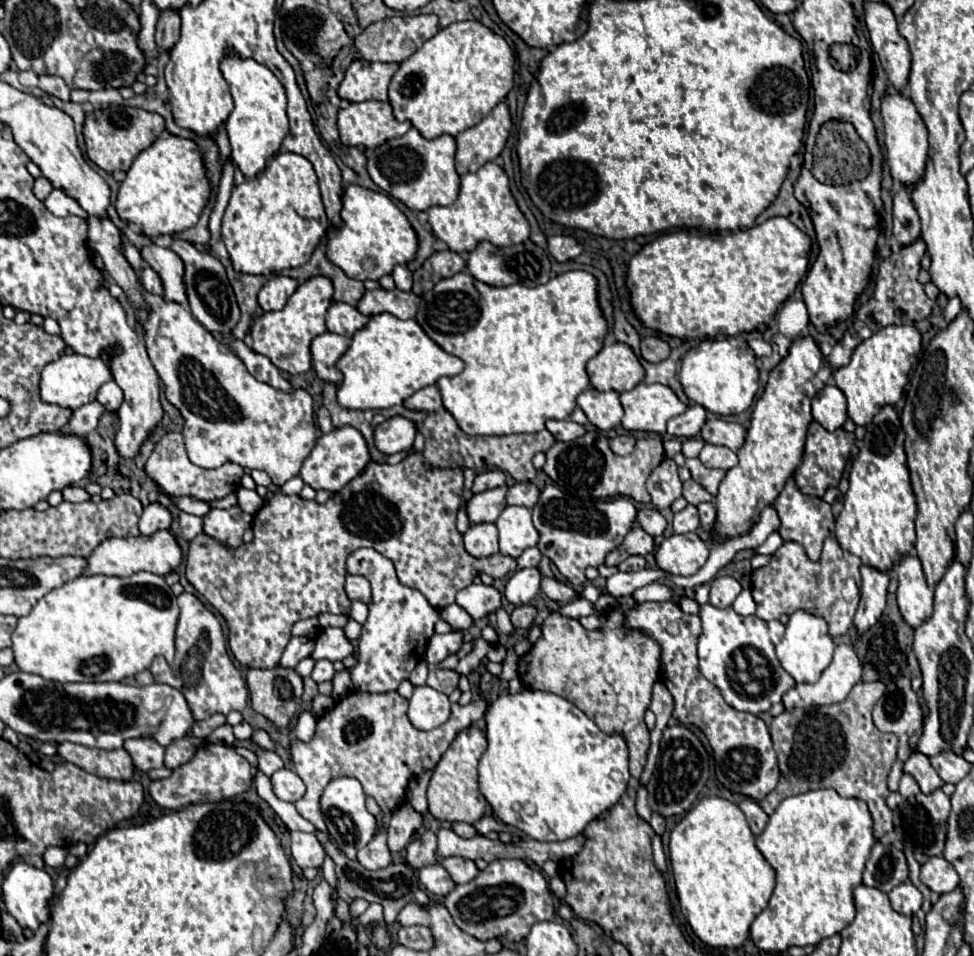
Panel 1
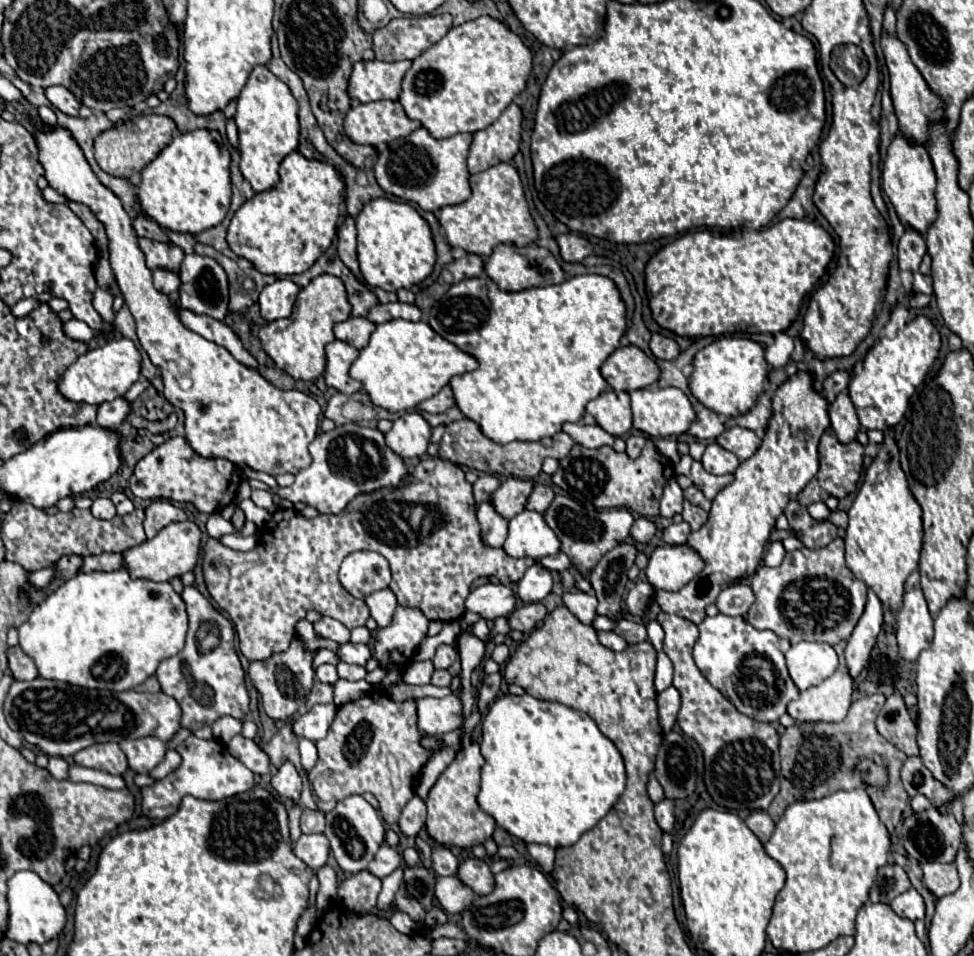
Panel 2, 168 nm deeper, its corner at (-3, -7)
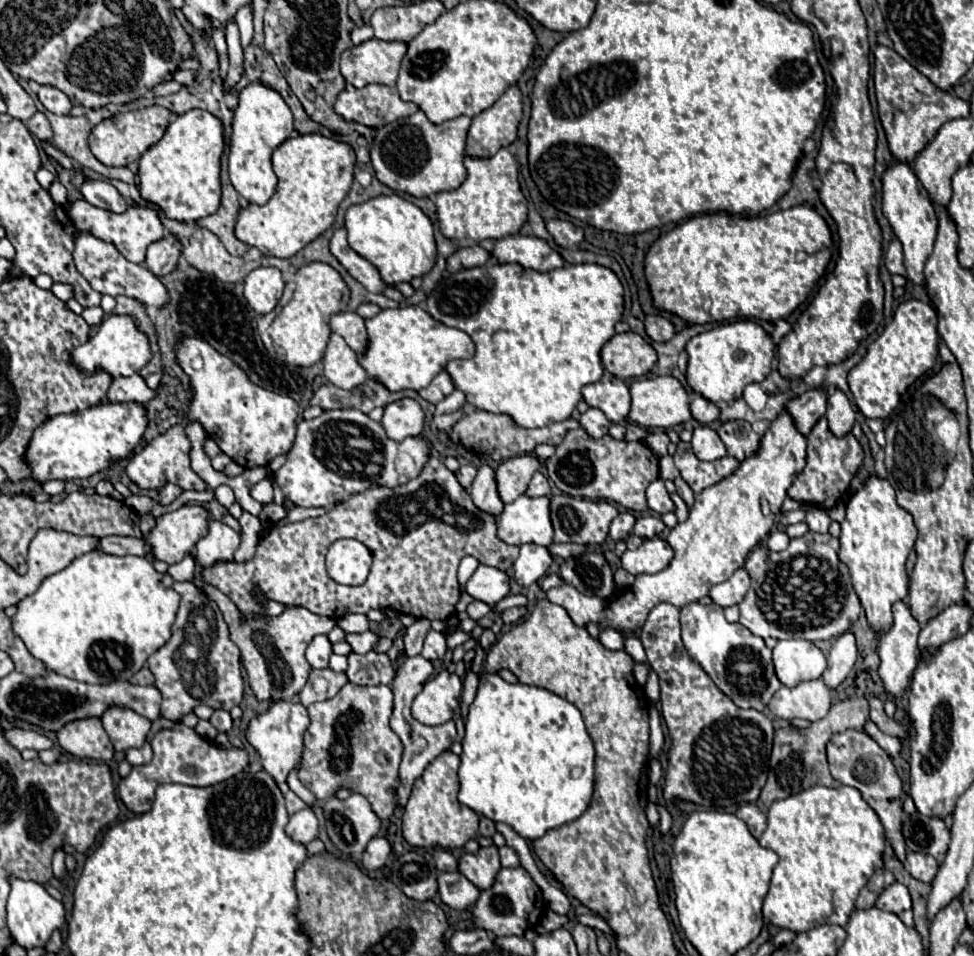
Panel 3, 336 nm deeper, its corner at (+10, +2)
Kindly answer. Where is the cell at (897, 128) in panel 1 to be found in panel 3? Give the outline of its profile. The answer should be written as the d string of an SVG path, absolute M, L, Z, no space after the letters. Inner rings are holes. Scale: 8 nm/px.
M893 161L883 177L883 215L887 217L887 221L893 227L893 233L897 235L897 239L903 243L903 253L905 253L905 267L907 267L907 279L913 283L923 283L923 265L927 261L927 257L931 255L933 243L935 243L935 235L937 235L937 213L935 207L929 199L927 189L923 189L923 183L919 181L919 177L915 175L915 171L911 169L909 163L905 161Z

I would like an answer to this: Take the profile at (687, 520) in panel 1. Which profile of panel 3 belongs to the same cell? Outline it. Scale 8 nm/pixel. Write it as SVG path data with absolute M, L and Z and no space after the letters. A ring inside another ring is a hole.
M647 515L647 517L639 517L635 523L633 533L643 537L643 539L651 539L651 537L659 537L665 531L665 523L659 517Z

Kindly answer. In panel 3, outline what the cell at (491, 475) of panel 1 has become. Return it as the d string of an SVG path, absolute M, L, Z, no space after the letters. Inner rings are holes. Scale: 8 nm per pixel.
M463 465L455 475L457 475L457 481L459 481L465 489L469 489L471 483L473 483L473 479L475 479L475 475L477 475L477 469L475 469L473 465Z

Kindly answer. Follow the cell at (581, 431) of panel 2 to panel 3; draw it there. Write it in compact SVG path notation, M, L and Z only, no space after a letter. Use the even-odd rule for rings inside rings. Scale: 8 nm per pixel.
M587 409L585 413L577 415L577 421L579 421L579 425L587 431L587 435L589 435L589 437L595 437L595 439L603 437L603 435L607 433L609 425L611 425L611 423L607 421L607 417L605 417L599 409Z

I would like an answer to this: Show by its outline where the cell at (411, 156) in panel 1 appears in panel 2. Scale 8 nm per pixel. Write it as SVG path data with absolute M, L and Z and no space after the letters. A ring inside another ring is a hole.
M418 128L406 138L398 138L380 150L376 162L376 180L380 188L406 202L416 202L422 210L436 212L450 204L460 204L470 198L470 174L466 168L472 134L456 134L446 140L436 140L426 128Z

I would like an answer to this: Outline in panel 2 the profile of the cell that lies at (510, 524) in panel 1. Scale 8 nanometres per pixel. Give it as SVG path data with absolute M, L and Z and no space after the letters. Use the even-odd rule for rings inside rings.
M522 510L510 520L510 532L504 550L514 558L530 556L534 560L560 552L560 540L546 524L544 514Z

